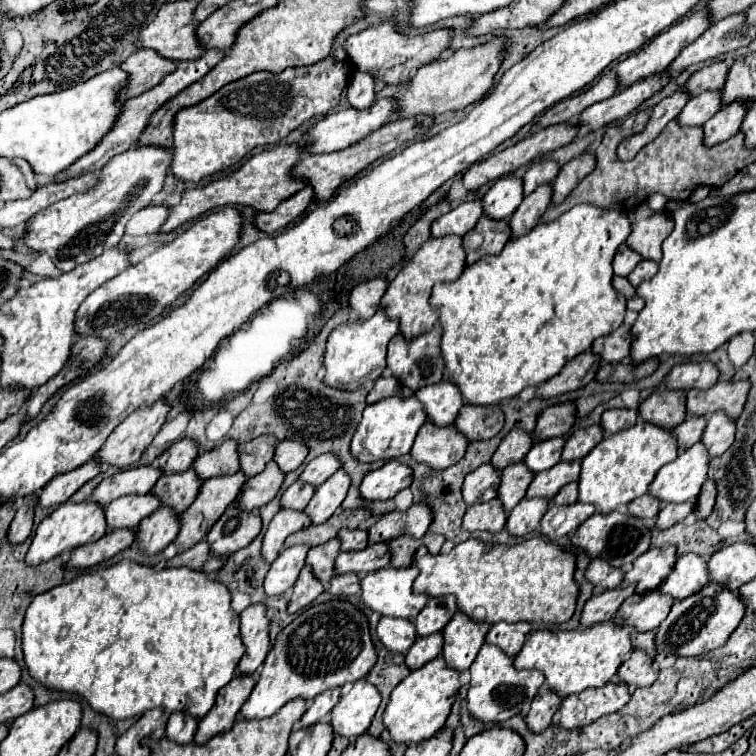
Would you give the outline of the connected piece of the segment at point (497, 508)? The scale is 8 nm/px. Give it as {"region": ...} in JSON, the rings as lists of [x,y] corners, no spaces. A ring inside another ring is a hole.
{"region":[[[498,498],[482,504],[474,504],[468,508],[462,526],[470,532],[474,530],[490,530],[490,532],[500,532],[506,524],[506,512],[502,508],[502,502]]]}

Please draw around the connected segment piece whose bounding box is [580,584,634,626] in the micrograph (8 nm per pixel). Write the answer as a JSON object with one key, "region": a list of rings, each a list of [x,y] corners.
{"region":[[[634,584],[630,586],[618,586],[618,588],[612,588],[612,590],[604,590],[600,594],[594,594],[586,604],[584,604],[584,610],[582,610],[582,616],[580,616],[580,624],[582,626],[592,626],[592,624],[598,624],[598,622],[606,622],[606,620],[612,620],[620,608],[620,604],[634,594]]]}

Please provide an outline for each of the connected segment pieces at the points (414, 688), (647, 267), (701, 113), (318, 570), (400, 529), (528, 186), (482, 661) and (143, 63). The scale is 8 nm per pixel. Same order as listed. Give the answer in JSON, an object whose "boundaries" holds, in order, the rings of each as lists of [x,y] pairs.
{"boundaries":[[[[436,656],[436,660],[430,660],[422,668],[412,670],[392,690],[390,702],[384,712],[384,726],[390,730],[392,740],[396,744],[422,742],[422,740],[432,738],[436,732],[440,732],[452,710],[456,694],[462,688],[458,678],[460,678],[460,672],[450,670],[446,660],[442,660],[442,656]]],[[[642,260],[642,262],[628,274],[628,280],[630,280],[630,284],[638,286],[638,284],[642,284],[644,280],[650,280],[656,272],[658,272],[658,262],[654,262],[654,260]]],[[[708,90],[698,96],[692,96],[676,120],[686,126],[700,126],[720,110],[720,100],[722,100],[720,90],[714,90],[714,92]]],[[[334,538],[326,544],[320,544],[320,546],[314,546],[310,548],[308,552],[308,558],[306,558],[306,564],[312,566],[316,578],[326,586],[332,576],[334,576],[334,560],[340,552],[340,540]]],[[[416,502],[408,510],[392,510],[384,514],[368,532],[370,532],[370,544],[392,540],[402,534],[412,534],[414,538],[422,538],[430,526],[430,508],[426,504]]],[[[542,158],[540,162],[534,162],[526,174],[524,174],[524,194],[532,194],[538,184],[552,182],[560,170],[560,164],[550,158]]],[[[484,644],[480,654],[476,656],[474,664],[470,666],[470,690],[468,690],[468,710],[474,718],[482,722],[504,722],[516,714],[526,716],[532,698],[536,696],[538,688],[542,686],[542,672],[530,670],[516,670],[514,658],[506,656],[498,646]]],[[[138,50],[120,66],[124,72],[128,72],[128,80],[126,80],[126,88],[118,96],[118,102],[126,102],[154,88],[164,76],[174,72],[176,62],[162,60],[162,56],[158,56],[154,50]]]]}

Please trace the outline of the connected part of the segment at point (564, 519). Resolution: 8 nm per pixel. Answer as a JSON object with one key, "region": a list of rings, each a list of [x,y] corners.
{"region":[[[578,502],[568,506],[552,504],[540,522],[541,533],[549,538],[560,538],[570,532],[574,534],[576,528],[592,514],[594,508],[590,508],[590,504],[578,504]]]}

